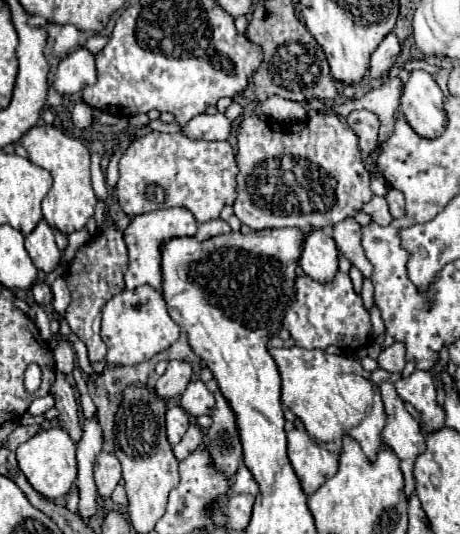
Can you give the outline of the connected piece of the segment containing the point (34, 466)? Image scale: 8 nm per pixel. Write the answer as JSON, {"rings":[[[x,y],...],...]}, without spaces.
{"rings":[[[59,427],[45,429],[31,437],[27,443],[17,447],[17,463],[27,481],[35,491],[39,491],[47,499],[65,497],[71,485],[77,479],[77,461],[75,461],[75,443],[71,441],[69,433]]]}

